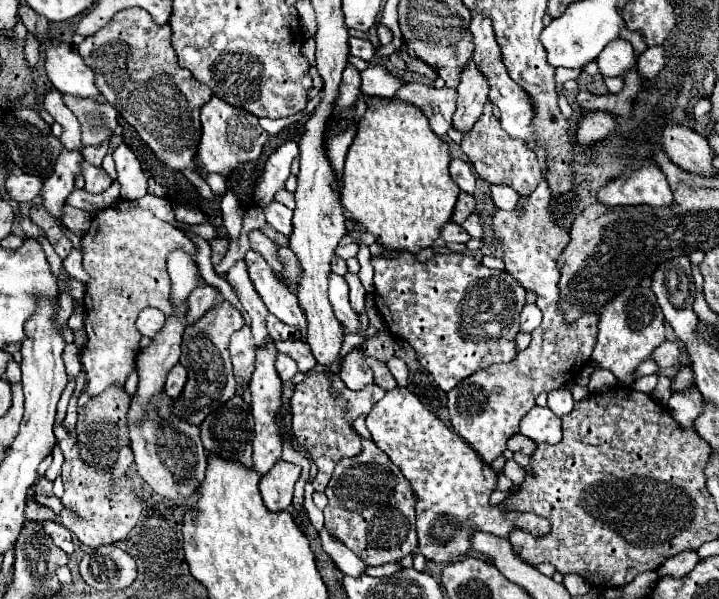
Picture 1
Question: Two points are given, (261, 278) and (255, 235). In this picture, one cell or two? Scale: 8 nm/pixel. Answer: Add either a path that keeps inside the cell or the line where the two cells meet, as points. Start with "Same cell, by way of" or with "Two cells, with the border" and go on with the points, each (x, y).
Two cells, with the border (251, 249), (264, 257), (264, 260), (266, 260), (266, 262), (270, 265), (270, 268), (272, 268), (275, 274)

